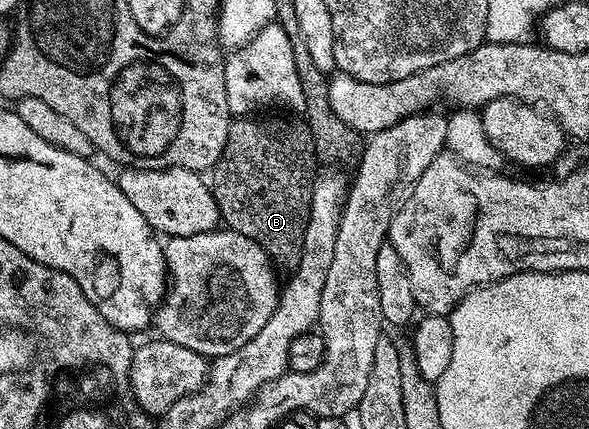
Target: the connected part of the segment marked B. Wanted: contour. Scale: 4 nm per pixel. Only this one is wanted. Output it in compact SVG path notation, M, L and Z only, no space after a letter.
M239 116L229 128L223 155L210 171L209 185L211 194L217 200L222 225L256 242L276 267L294 268L301 260L301 240L305 240L305 224L311 207L311 186L317 173L315 161L315 141L306 121L267 118L262 122L259 116Z

